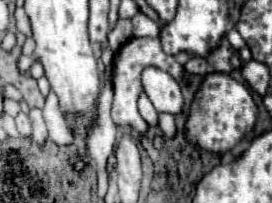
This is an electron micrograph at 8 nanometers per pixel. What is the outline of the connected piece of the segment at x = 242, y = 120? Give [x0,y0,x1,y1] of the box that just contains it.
[186,74,256,154]

